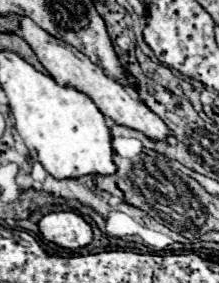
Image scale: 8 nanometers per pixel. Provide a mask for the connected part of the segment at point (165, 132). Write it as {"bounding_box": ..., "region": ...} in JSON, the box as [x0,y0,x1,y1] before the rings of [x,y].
{"bounding_box":[19,16,171,140],"region":[[[27,16],[19,18],[19,30],[21,30],[21,36],[25,38],[25,42],[37,54],[39,62],[45,66],[45,70],[53,78],[57,78],[57,82],[61,82],[63,86],[73,86],[73,88],[85,92],[95,102],[95,106],[105,116],[109,116],[113,122],[129,126],[129,128],[135,128],[135,130],[141,130],[143,134],[147,134],[149,138],[155,138],[155,140],[165,140],[171,134],[171,130],[167,128],[167,124],[155,112],[151,112],[139,98],[135,100],[133,92],[129,92],[123,84],[119,84],[117,80],[105,76],[103,70],[99,66],[95,66],[81,50],[77,50],[77,48],[61,42],[59,38],[53,38],[49,32],[45,32],[41,26],[37,26]]]}

